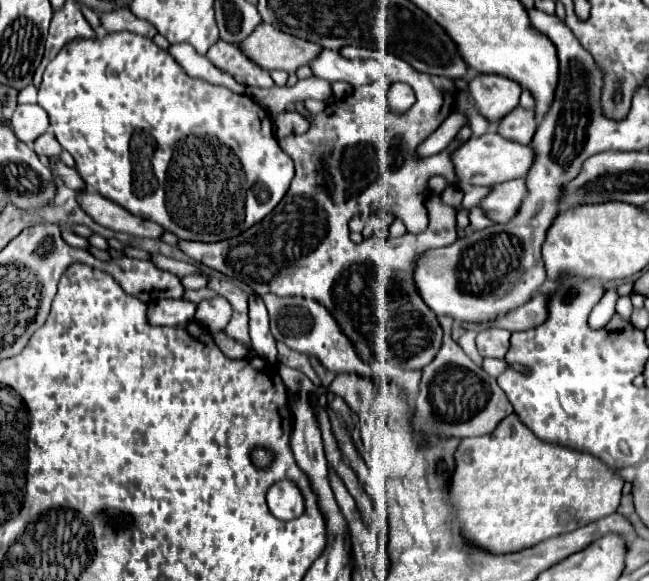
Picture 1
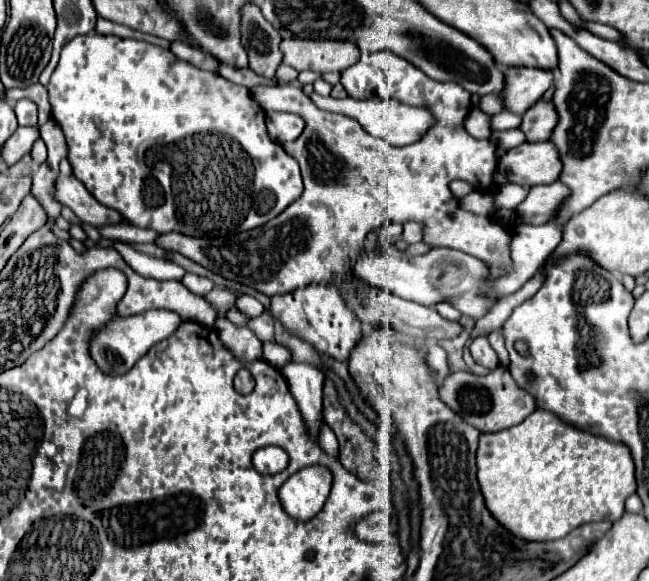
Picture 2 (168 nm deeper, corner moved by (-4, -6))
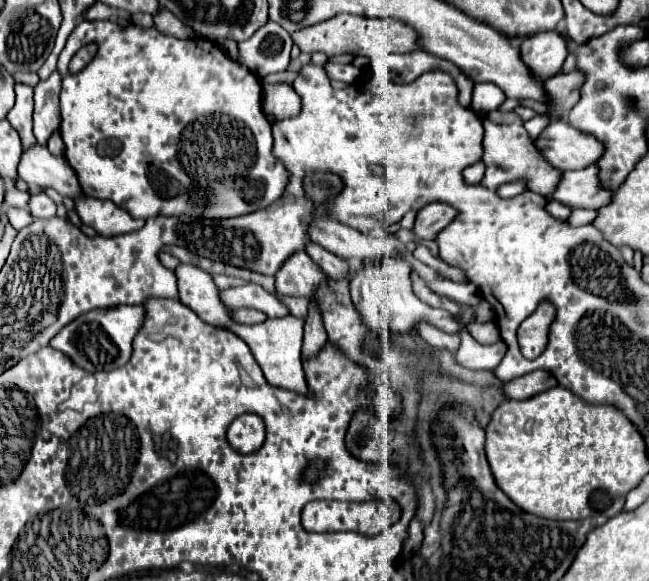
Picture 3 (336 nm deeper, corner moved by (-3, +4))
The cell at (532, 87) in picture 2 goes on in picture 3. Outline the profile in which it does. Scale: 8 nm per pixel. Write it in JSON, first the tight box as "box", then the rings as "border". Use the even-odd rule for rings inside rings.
{"box":[521,31,569,77],"border":[[[543,31],[523,39],[521,43],[523,61],[531,65],[535,77],[551,77],[561,71],[569,51],[567,41],[559,31]]]}

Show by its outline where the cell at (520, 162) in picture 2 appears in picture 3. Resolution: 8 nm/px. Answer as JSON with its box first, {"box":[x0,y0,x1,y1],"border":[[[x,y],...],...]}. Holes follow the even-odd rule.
{"box":[535,119,605,171],"border":[[[563,119],[553,121],[535,143],[545,159],[561,171],[593,165],[605,153],[605,147],[597,137],[571,127]]]}

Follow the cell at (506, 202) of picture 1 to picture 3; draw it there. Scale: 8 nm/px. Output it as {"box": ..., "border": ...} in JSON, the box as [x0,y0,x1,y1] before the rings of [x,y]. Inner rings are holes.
{"box":[553,165,615,209],"border":[[[589,165],[581,171],[567,171],[563,173],[557,191],[553,193],[555,201],[561,201],[573,209],[601,209],[603,205],[611,203],[615,191],[605,189],[599,179],[599,167]]]}

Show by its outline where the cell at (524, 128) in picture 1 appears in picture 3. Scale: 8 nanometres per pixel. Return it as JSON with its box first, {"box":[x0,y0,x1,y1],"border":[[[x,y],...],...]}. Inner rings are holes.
{"box":[545,69,585,113],"border":[[[579,69],[571,73],[557,73],[545,81],[547,93],[551,93],[551,105],[557,113],[569,111],[581,97],[579,89],[585,83],[585,75]]]}

